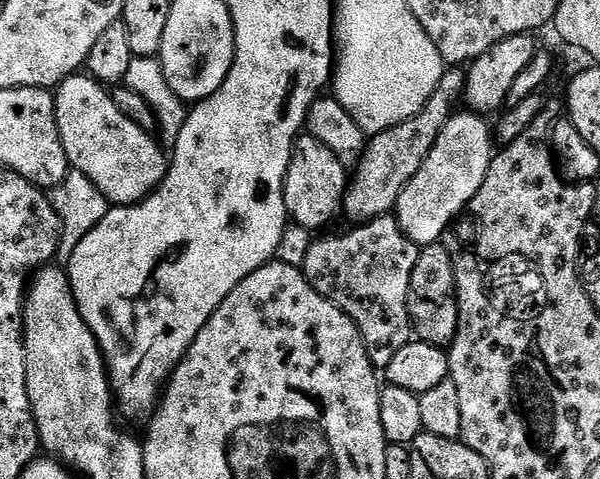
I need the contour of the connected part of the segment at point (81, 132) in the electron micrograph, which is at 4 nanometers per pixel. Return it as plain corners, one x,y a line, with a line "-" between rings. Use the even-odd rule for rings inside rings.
79,72
59,82
54,94
56,122
64,152
77,173
88,176
107,203
135,206
158,189
168,169
168,154
158,147
159,139
140,128
114,102
114,95
94,78

